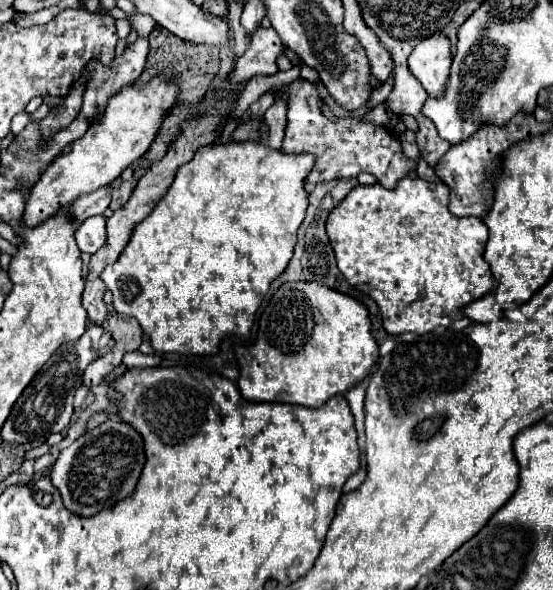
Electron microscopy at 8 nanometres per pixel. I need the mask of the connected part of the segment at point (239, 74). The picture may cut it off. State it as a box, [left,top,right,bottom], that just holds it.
[229,29,283,83]

